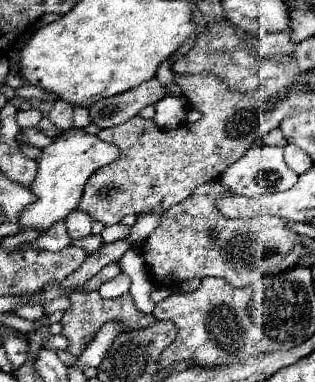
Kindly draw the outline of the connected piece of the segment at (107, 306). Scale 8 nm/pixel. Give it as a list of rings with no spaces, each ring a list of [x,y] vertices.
[[[75,291],[69,295],[71,299],[71,305],[69,309],[65,311],[63,315],[63,337],[69,341],[69,347],[67,347],[67,353],[69,355],[75,355],[79,357],[87,345],[93,341],[93,337],[97,335],[97,331],[107,323],[107,321],[119,321],[119,325],[123,327],[123,331],[137,331],[137,329],[147,329],[155,323],[155,317],[153,315],[143,315],[135,303],[133,303],[133,297],[131,293],[127,295],[121,295],[117,299],[103,299],[99,295],[99,291]]]

